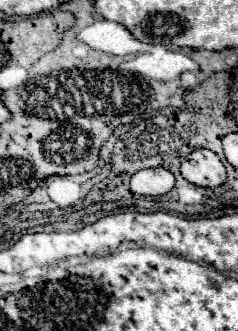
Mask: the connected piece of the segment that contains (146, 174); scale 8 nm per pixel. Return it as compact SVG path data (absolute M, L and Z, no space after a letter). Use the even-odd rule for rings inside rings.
M150 167L150 169L140 169L132 175L130 189L136 195L148 195L148 197L158 197L166 195L174 187L174 175L164 169L164 167Z

